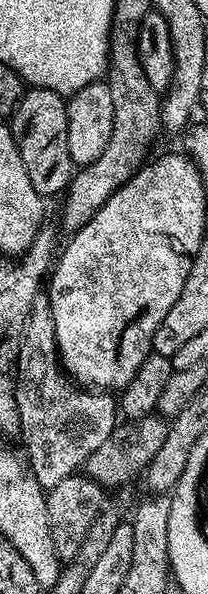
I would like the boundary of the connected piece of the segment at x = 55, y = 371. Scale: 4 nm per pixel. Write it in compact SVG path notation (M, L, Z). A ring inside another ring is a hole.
M44 293L34 297L34 305L24 323L16 373L16 404L20 414L19 438L24 439L22 447L38 485L47 489L58 485L58 481L66 481L66 477L77 474L90 457L90 453L94 453L94 449L98 449L98 445L102 445L102 441L110 437L110 433L118 425L118 403L111 394L97 393L77 385L60 366L54 337L54 317L48 307L48 296Z

